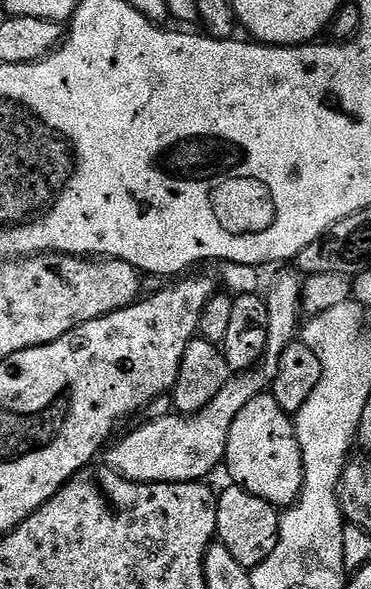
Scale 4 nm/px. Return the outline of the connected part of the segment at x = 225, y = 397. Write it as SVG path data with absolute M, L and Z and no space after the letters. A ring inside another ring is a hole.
M291 272L278 274L273 279L268 293L266 289L268 339L264 360L254 369L229 376L226 387L222 387L222 391L214 395L214 399L202 412L192 416L152 417L145 425L130 430L120 442L117 440L103 454L102 461L107 468L113 469L115 473L121 473L126 479L142 483L204 481L207 473L214 472L219 465L221 468L230 439L230 427L238 411L242 411L242 407L246 407L250 399L269 392L272 380L278 375L278 359L282 351L286 351L286 347L297 340L298 330L302 325L300 308L302 277L299 272Z

